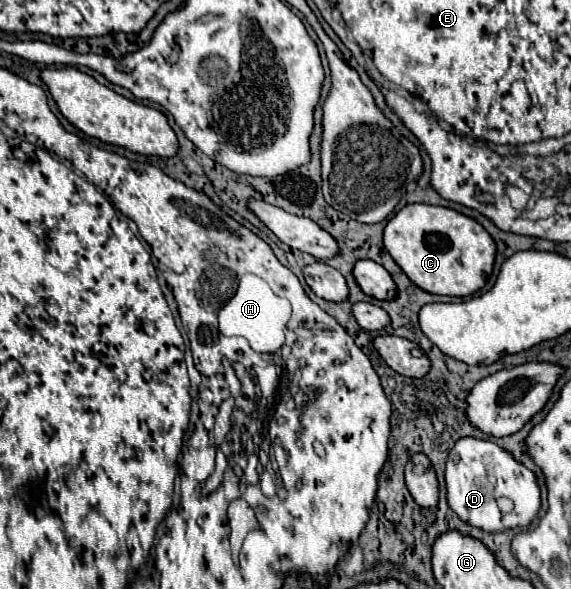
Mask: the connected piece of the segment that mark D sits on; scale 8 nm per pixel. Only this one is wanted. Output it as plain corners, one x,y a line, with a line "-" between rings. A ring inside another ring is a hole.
461,437
449,451
445,481
449,507
463,521
489,533
513,527
527,527
541,509
541,489
535,473
493,441
477,437
-
499,497
509,497
513,501
515,507
511,513
503,513
497,507

